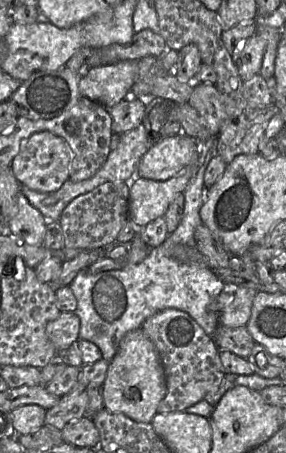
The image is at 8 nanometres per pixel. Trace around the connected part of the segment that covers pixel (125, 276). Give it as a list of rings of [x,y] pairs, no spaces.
[[[205,159],[183,192],[184,212],[179,225],[161,245],[150,248],[142,262],[96,274],[84,269],[70,283],[69,287],[77,300],[74,312],[80,319],[79,339],[95,344],[103,360],[110,361],[114,357],[121,339],[128,332],[141,328],[147,318],[168,308],[188,313],[207,335],[214,336],[219,325],[219,313],[212,311],[210,304],[225,290],[225,284],[210,268],[183,263],[170,256],[170,249],[177,244],[196,246],[194,233],[202,223],[199,210],[205,201],[204,174],[210,159]]]

